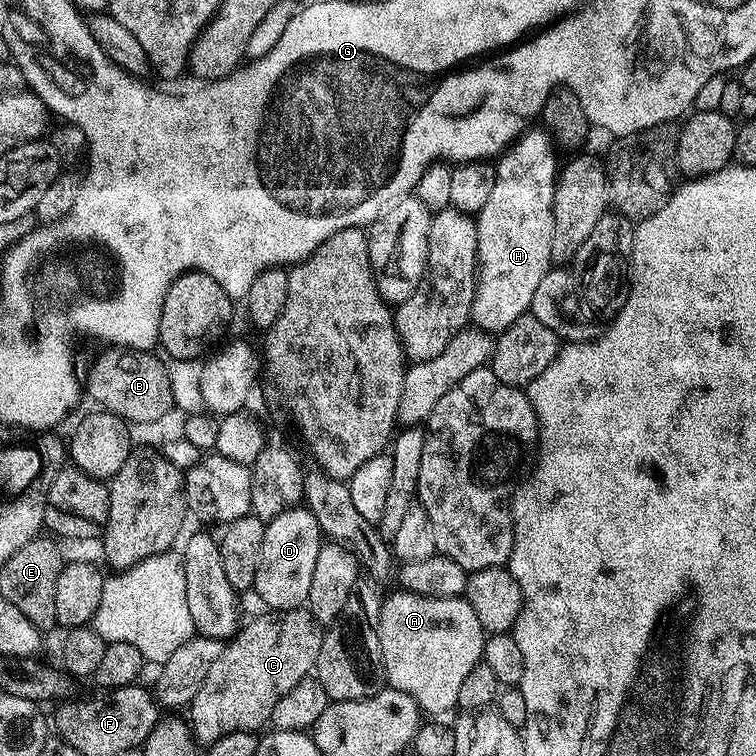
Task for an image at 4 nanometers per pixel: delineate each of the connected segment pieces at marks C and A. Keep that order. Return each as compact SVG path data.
M302 607L295 608L294 610L286 610L285 612L264 610L261 611L261 613L261 616L254 617L249 624L247 621L247 623L237 631L236 635L221 647L217 660L210 665L210 671L206 673L206 682L202 682L202 686L198 689L198 694L194 694L190 705L190 711L192 711L192 716L190 715L190 727L195 739L199 741L201 745L210 745L218 738L222 738L231 732L256 732L260 730L263 724L267 725L269 721L271 721L274 706L278 706L278 698L282 698L282 694L286 694L292 690L298 682L307 679L309 674L315 669L318 650L322 646L325 629L316 623L316 619L313 618L311 611L309 611L307 607Z
M395 590L383 597L380 605L380 619L376 622L378 642L382 642L382 662L387 687L396 688L402 694L410 694L421 713L448 712L458 705L458 690L463 680L484 658L484 637L486 635L474 606L467 598L430 598L422 594Z

